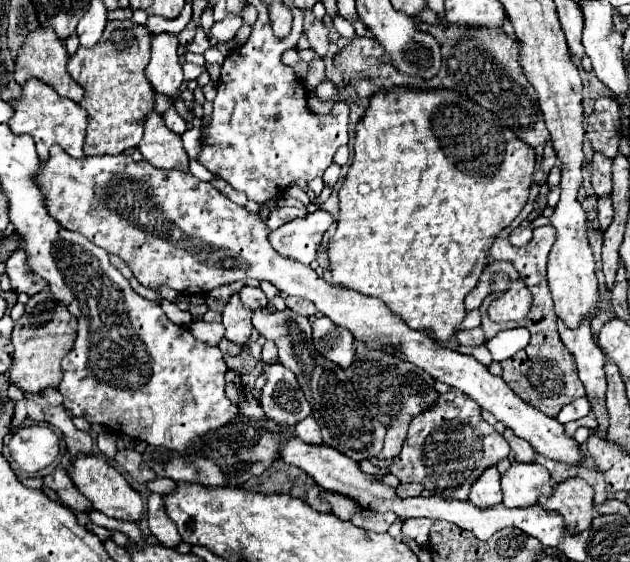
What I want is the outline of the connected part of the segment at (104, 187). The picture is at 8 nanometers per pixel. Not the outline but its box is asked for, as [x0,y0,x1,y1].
[38,145,582,463]

